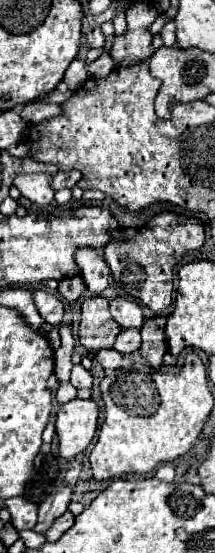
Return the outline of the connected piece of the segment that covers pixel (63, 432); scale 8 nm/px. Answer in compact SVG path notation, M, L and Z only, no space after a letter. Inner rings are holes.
M73 399L59 407L57 435L59 453L73 459L83 453L95 437L99 425L99 405L93 399Z

